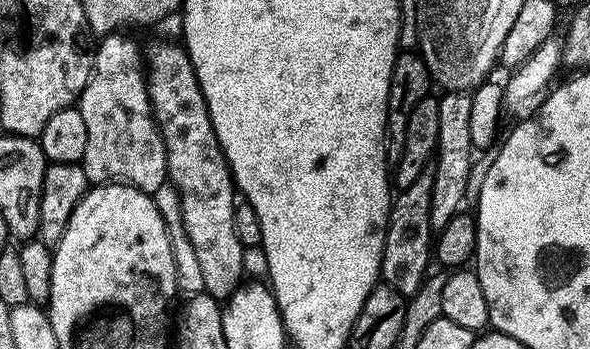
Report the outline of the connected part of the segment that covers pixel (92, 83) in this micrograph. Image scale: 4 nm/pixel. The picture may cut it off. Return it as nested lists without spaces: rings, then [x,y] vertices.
[[[122,32],[109,33],[98,44],[98,51],[92,54],[90,79],[76,103],[78,111],[84,116],[84,124],[88,127],[88,148],[84,148],[80,165],[84,168],[84,176],[88,176],[92,184],[125,182],[126,185],[140,188],[153,196],[156,188],[167,185],[168,182],[166,145],[162,133],[158,131],[158,123],[152,117],[150,92],[144,81],[143,59],[142,62],[138,59],[137,48]]]

